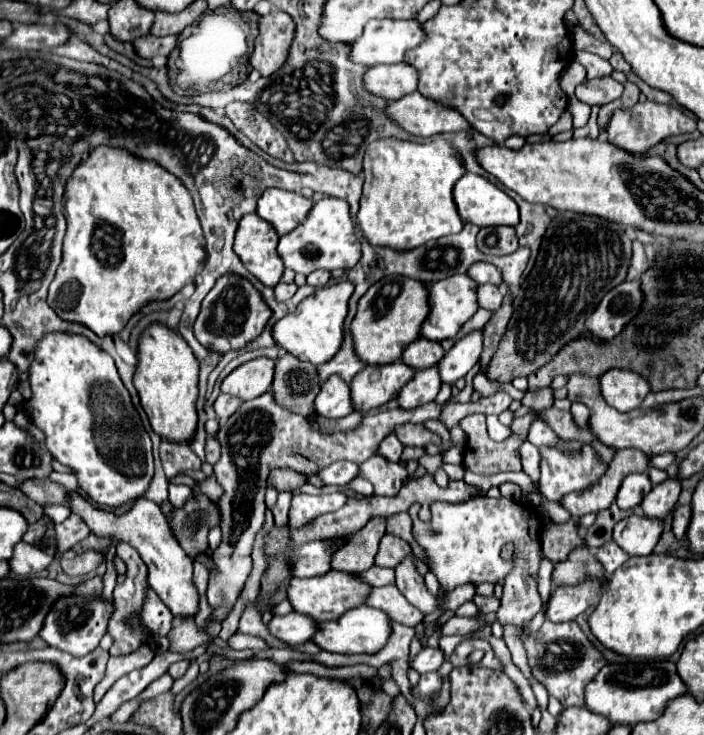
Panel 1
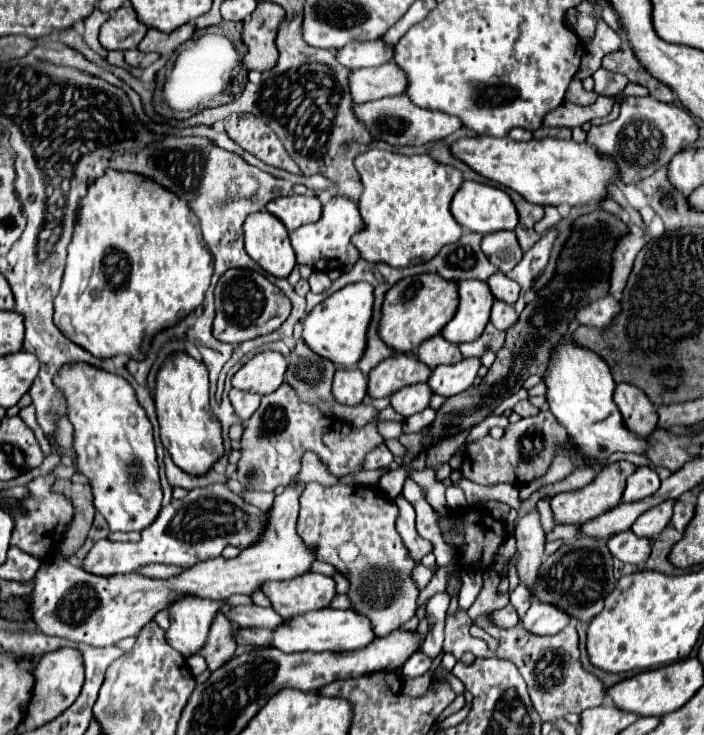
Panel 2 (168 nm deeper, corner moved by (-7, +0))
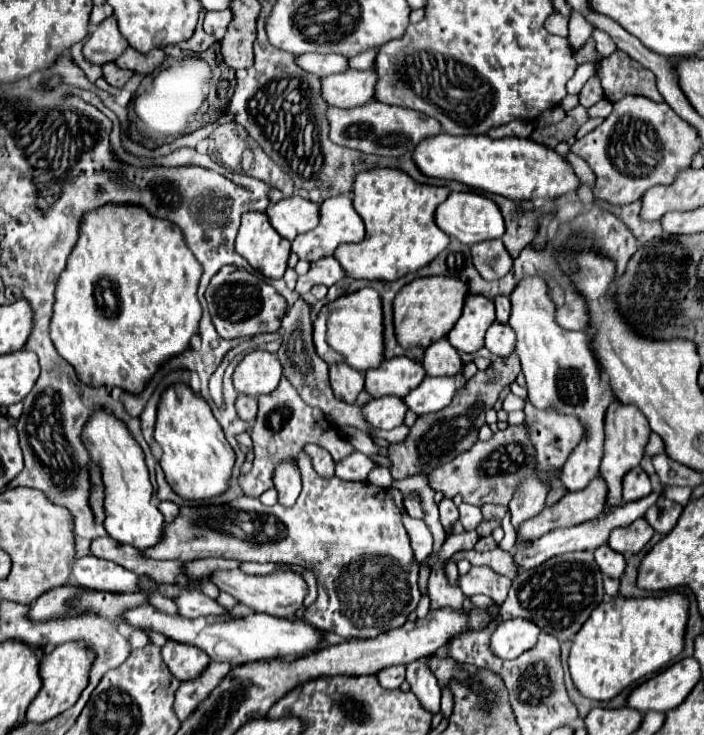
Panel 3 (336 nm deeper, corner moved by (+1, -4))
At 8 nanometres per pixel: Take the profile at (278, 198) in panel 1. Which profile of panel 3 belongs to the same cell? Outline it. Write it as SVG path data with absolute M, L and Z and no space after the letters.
M299 195L269 205L265 213L275 231L289 241L293 241L299 233L311 231L319 223L319 205Z

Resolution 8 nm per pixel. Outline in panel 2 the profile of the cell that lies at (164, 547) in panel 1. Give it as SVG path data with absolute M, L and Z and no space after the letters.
M233 595L226 600L213 601L213 599L183 599L183 603L175 603L169 607L171 613L171 627L165 631L167 643L179 651L185 659L197 655L199 649L205 645L209 627L217 615L221 605L249 605L250 597L247 595Z

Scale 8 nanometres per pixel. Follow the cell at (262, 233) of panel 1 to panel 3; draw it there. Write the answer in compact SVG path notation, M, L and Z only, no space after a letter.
M245 213L235 239L235 249L265 277L281 279L287 269L291 243L271 227L265 213Z

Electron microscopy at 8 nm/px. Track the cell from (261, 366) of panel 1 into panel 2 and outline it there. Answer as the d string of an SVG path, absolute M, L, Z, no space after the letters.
M261 351L251 357L231 379L235 389L267 395L273 393L285 379L287 361L277 351Z

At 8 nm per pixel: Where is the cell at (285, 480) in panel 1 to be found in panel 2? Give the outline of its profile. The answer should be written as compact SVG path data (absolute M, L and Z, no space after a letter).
M307 451L303 455L303 473L299 473L299 479L303 479L303 483L317 481L317 483L323 483L325 487L339 483L339 477L331 475L327 471L327 467L323 465L323 461L319 459L319 455L311 453L311 451Z

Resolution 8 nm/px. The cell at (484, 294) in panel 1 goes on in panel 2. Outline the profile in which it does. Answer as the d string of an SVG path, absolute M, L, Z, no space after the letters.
M495 301L493 303L493 311L491 311L491 323L499 329L499 331L507 331L511 325L515 325L519 319L519 315L515 313L515 309L503 301Z

